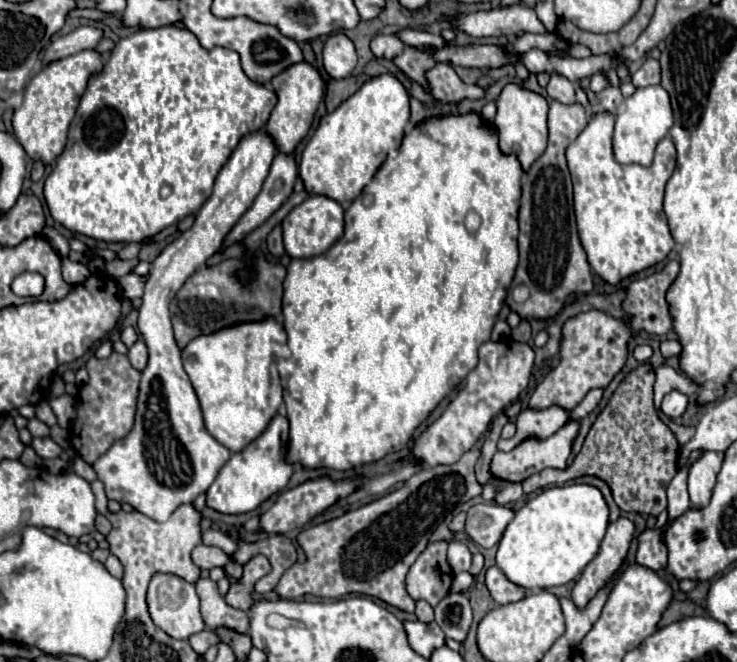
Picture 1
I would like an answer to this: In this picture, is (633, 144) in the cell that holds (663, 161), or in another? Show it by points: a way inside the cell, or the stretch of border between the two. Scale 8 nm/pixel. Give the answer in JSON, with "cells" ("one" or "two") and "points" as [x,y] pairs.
{"cells":"two","points":[[615,115],[612,150],[614,158],[620,164],[636,163],[640,164],[640,166],[650,167],[654,161],[658,142],[661,142],[668,136]]}

